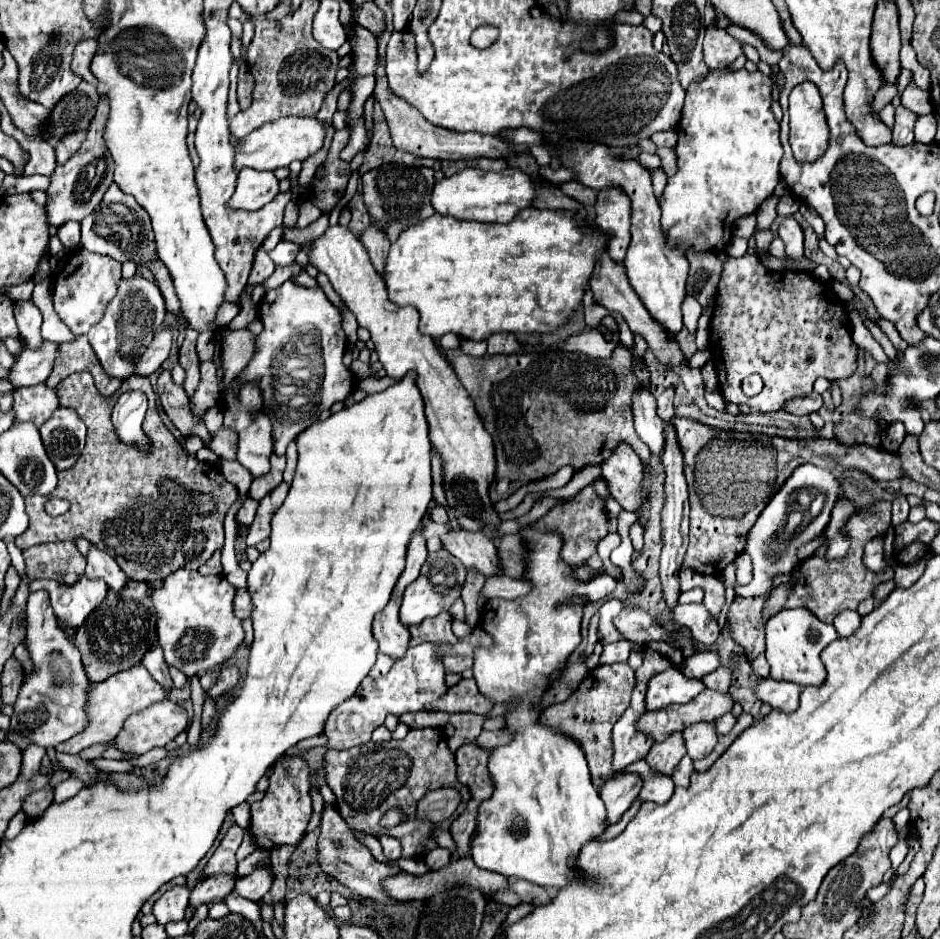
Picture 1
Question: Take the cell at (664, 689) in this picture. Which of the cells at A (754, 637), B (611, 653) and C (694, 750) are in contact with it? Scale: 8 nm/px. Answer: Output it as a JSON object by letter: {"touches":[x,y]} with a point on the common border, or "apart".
{"A":"apart","B":"apart","C":"apart"}

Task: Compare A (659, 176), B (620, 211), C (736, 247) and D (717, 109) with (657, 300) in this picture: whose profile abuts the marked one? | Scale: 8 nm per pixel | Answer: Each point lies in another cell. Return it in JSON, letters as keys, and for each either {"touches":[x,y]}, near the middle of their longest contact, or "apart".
{"A":{"touches":[652,185]},"B":{"touches":[630,213]},"C":"apart","D":{"touches":[664,230]}}

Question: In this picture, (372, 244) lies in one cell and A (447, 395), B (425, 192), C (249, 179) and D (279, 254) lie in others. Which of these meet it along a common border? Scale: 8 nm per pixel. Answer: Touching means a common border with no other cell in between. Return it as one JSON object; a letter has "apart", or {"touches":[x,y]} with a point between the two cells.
{"A":{"touches":[369,259]},"B":{"touches":[382,231]},"C":"apart","D":"apart"}

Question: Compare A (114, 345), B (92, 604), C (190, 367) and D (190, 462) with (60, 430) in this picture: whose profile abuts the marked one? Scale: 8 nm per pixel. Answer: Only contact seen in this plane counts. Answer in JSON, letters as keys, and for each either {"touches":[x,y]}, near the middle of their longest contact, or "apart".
{"A":"apart","B":"apart","C":"apart","D":{"touches":[85,435]}}

